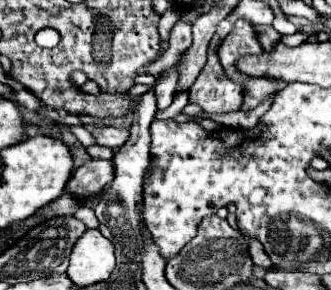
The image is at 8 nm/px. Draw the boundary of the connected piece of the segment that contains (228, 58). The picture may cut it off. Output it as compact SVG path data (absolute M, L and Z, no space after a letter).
M244 19L236 21L232 33L222 41L222 45L218 49L218 57L220 57L220 63L224 67L224 73L232 81L238 81L238 83L244 83L248 77L238 73L236 59L242 55L258 55L258 53L262 53L262 45L258 43L252 25Z

